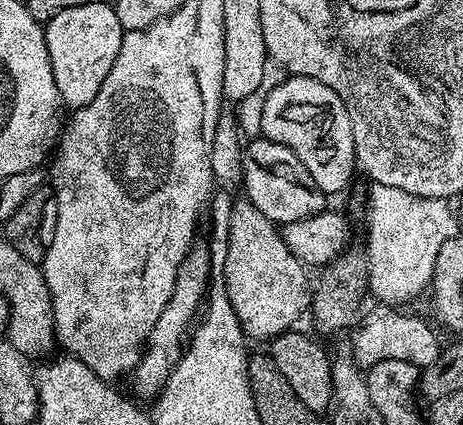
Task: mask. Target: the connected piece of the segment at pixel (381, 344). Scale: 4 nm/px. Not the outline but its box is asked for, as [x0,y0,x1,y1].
[350,305,442,369]

